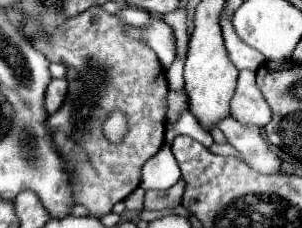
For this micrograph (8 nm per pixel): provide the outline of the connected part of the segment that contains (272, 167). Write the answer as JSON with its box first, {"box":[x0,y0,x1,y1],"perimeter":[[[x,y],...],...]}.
{"box":[217,118,283,174],"perimeter":[[[225,118],[217,126],[225,134],[227,142],[243,156],[247,166],[251,166],[259,174],[283,174],[281,158],[267,148],[261,130],[255,130],[253,126],[243,126],[235,118]]]}

